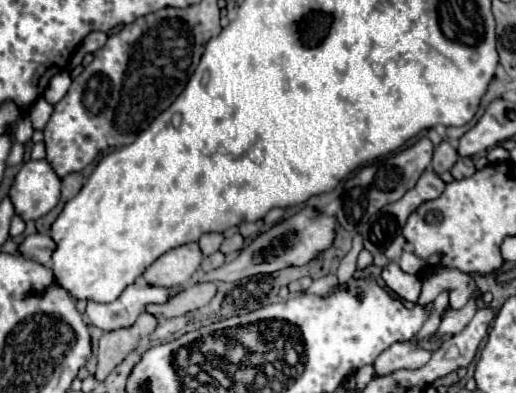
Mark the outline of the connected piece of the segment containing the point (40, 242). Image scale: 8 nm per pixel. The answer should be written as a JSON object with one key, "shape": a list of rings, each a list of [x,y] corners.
{"shape":[[[30,235],[18,245],[18,253],[24,257],[32,257],[42,265],[50,265],[50,255],[54,251],[54,241],[48,235]]]}

